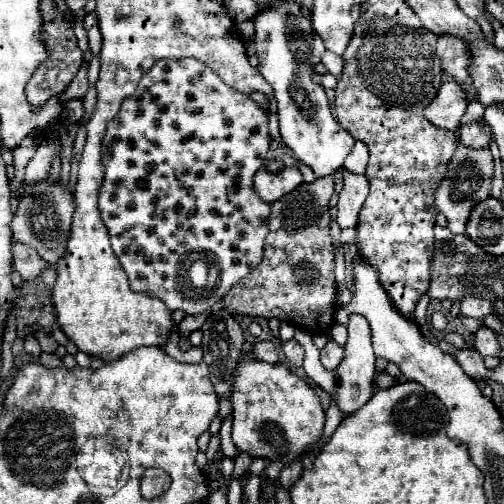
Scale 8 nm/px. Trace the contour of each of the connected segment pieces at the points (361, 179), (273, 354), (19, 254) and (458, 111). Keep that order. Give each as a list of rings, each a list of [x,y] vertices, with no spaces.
[[[342,172],[344,174],[344,190],[340,192],[340,200],[338,200],[338,226],[340,228],[352,228],[358,224],[358,214],[360,208],[368,196],[368,180],[366,176],[358,176],[358,174],[350,174],[350,172]]]
[[[266,340],[266,342],[256,342],[252,346],[252,354],[262,360],[262,362],[268,362],[268,364],[276,364],[278,362],[278,352],[276,352],[276,346],[274,342]]]
[[[14,244],[12,246],[12,262],[14,270],[22,276],[22,280],[34,280],[42,274],[42,268],[48,264],[36,254],[36,250],[30,250],[24,244]]]
[[[446,78],[440,86],[438,96],[424,110],[426,118],[440,128],[456,132],[462,124],[462,116],[468,106],[468,92],[454,78]]]

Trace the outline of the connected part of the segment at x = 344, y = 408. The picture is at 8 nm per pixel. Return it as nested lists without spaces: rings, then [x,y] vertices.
[[[350,316],[348,318],[348,340],[350,340],[350,346],[346,346],[346,370],[342,366],[338,366],[334,372],[332,370],[326,370],[323,368],[320,362],[320,351],[314,345],[312,335],[308,334],[304,328],[296,328],[294,339],[304,348],[305,356],[303,361],[303,369],[306,376],[318,384],[320,388],[324,388],[332,402],[340,408],[340,412],[344,416],[350,416],[354,414],[356,410],[360,410],[374,394],[374,376],[376,376],[376,370],[374,370],[374,350],[372,350],[372,340],[370,340],[370,330],[368,328],[362,328],[364,324],[364,318],[360,316]]]

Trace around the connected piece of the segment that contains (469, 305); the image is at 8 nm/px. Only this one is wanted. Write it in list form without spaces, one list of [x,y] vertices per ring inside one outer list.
[[[466,296],[462,300],[462,308],[460,312],[464,316],[474,316],[474,318],[484,318],[484,316],[492,316],[496,314],[496,308],[492,306],[492,302],[488,302],[482,296]]]

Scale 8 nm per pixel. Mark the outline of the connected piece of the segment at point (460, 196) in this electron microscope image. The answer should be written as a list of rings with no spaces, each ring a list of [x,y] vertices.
[[[458,146],[458,150],[454,152],[450,166],[448,166],[448,178],[436,190],[436,208],[438,208],[438,212],[442,212],[446,216],[448,228],[454,234],[466,232],[466,222],[468,222],[468,216],[470,216],[474,204],[490,196],[492,170],[494,170],[494,162],[492,162],[490,150],[472,150],[466,146]]]

